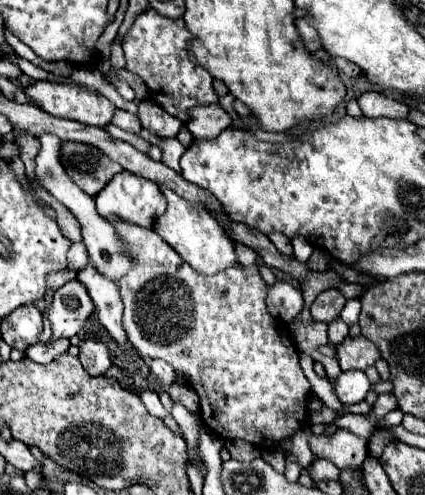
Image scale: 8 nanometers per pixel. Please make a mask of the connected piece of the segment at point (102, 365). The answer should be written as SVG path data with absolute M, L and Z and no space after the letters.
M83 340L79 344L79 360L89 376L103 376L111 368L109 350L95 340Z

